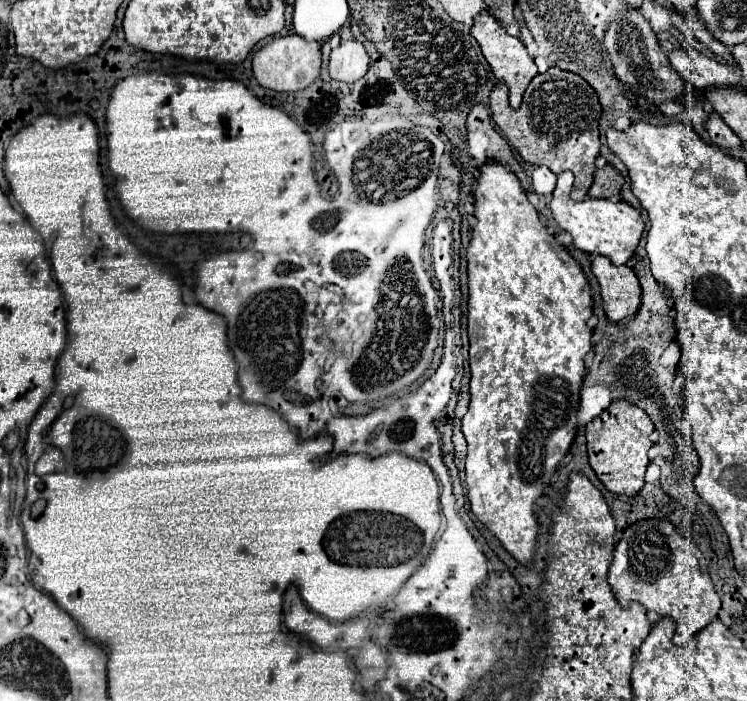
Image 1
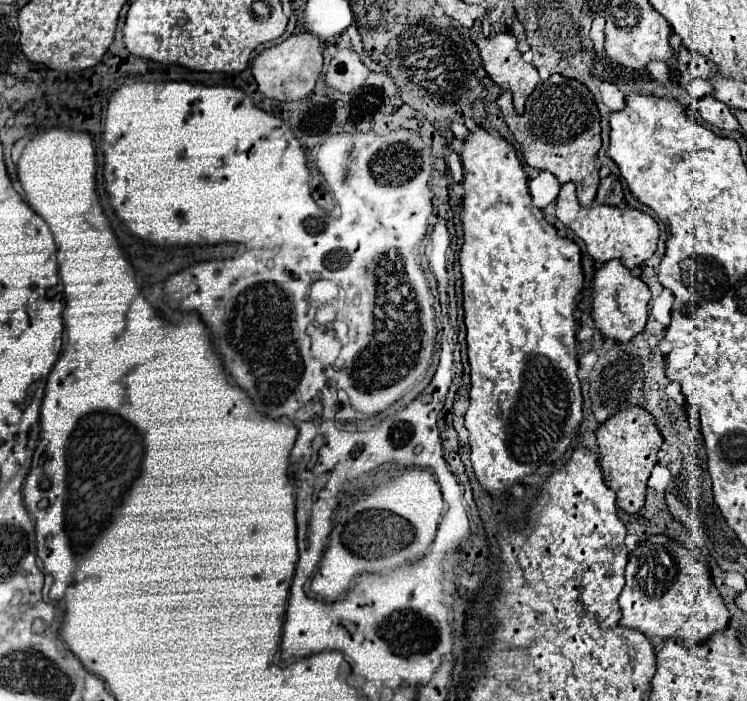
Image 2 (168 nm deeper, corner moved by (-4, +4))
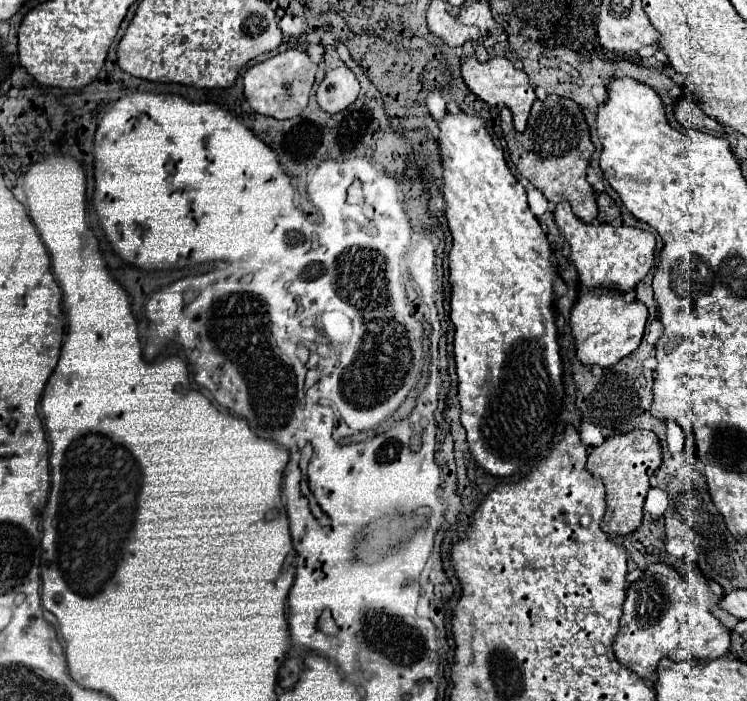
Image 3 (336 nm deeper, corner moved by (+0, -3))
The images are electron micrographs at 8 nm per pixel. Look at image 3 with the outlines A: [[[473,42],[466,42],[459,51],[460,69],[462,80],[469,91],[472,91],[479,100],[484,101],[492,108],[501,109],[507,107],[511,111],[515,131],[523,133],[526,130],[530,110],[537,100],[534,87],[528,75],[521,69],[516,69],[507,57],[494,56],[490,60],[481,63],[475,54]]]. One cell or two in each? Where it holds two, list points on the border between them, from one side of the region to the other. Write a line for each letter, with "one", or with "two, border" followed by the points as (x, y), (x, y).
A: one

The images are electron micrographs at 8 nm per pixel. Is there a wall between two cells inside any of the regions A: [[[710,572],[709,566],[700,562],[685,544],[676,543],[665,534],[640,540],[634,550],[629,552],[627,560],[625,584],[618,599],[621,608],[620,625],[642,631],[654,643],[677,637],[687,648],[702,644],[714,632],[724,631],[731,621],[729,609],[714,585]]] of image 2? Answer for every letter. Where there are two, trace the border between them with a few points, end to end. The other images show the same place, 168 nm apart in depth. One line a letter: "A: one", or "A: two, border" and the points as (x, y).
A: one

